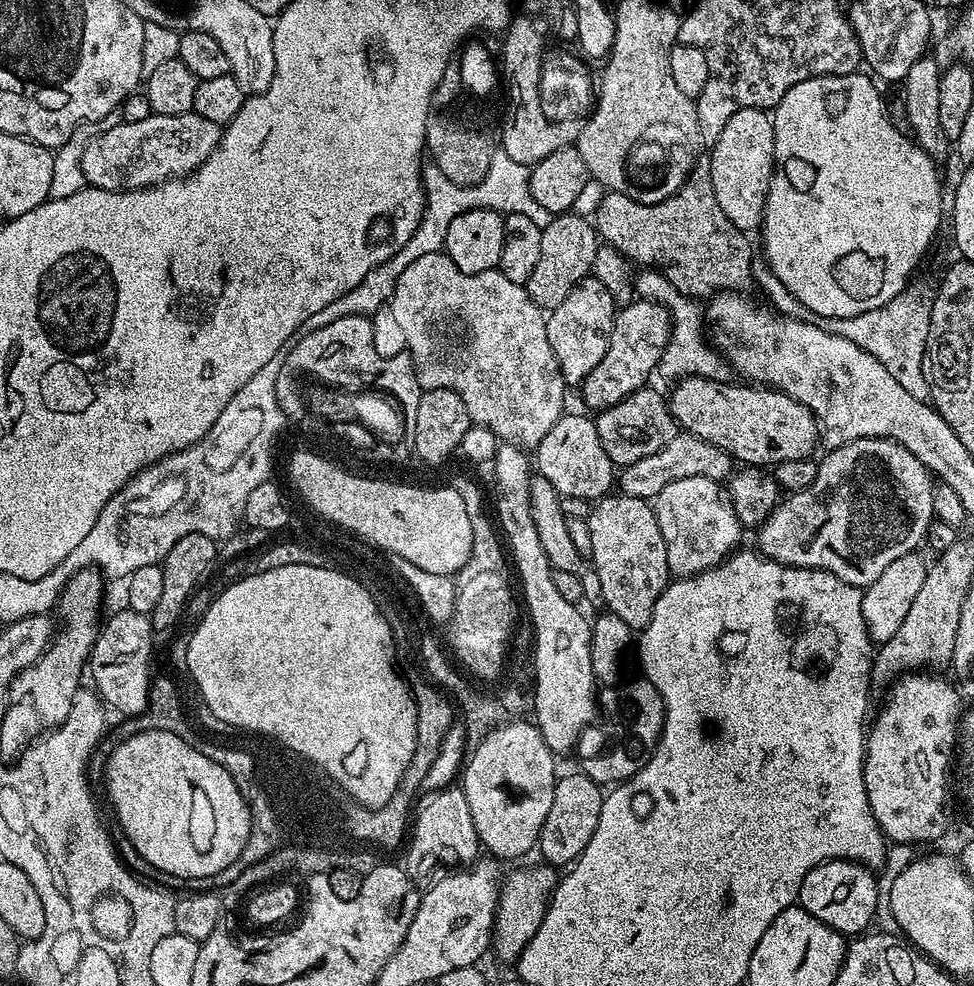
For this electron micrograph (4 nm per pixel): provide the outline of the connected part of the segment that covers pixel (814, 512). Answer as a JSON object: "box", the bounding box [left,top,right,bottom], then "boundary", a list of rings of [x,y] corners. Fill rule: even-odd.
{"box":[755,436,934,590],"boundary":[[[877,436],[874,438],[862,438],[861,440],[844,444],[840,448],[833,448],[827,455],[828,457],[824,461],[821,459],[816,465],[814,482],[810,482],[810,486],[806,486],[806,490],[798,490],[785,495],[780,503],[776,505],[773,512],[764,519],[764,523],[759,525],[758,531],[755,533],[755,535],[757,534],[756,540],[760,543],[757,544],[758,551],[763,556],[768,556],[780,564],[792,564],[795,568],[817,568],[823,572],[829,572],[838,578],[842,578],[842,582],[863,590],[876,581],[882,574],[882,570],[886,570],[886,566],[890,566],[890,562],[894,562],[894,558],[902,558],[907,552],[917,551],[921,547],[919,544],[923,545],[925,543],[928,527],[932,525],[934,519],[934,477],[927,466],[922,462],[918,462],[918,458],[914,458],[914,454],[910,454],[910,450],[906,450],[906,446],[902,446],[896,440],[883,440]]]}

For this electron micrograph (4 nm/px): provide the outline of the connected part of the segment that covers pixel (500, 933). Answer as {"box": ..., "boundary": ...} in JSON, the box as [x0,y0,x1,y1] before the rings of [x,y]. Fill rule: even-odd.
{"box":[492,862,558,961],"boundary":[[[539,862],[533,868],[516,868],[503,877],[500,885],[500,897],[496,907],[496,927],[492,929],[492,948],[504,960],[519,961],[522,950],[538,934],[542,918],[548,909],[552,892],[558,883],[558,872],[555,867]]]}

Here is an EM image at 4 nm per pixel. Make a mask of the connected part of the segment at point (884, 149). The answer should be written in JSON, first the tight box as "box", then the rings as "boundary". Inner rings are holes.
{"box":[762,70,946,319],"boundary":[[[857,70],[850,74],[842,74],[841,76],[815,76],[814,78],[806,78],[806,82],[798,82],[790,90],[786,90],[786,94],[775,106],[771,113],[772,125],[774,126],[774,162],[776,163],[775,170],[772,171],[772,181],[770,182],[770,190],[768,197],[764,203],[764,223],[762,225],[762,233],[764,232],[764,249],[762,255],[768,260],[774,274],[781,279],[782,284],[787,290],[799,301],[805,310],[813,317],[823,319],[846,319],[851,316],[862,314],[864,311],[874,310],[876,307],[886,306],[891,300],[898,300],[899,296],[908,288],[910,281],[913,279],[912,271],[920,264],[920,259],[928,252],[928,247],[932,244],[932,239],[936,236],[936,231],[940,228],[940,215],[945,215],[946,212],[946,192],[940,189],[940,172],[937,161],[926,154],[926,150],[922,150],[915,139],[909,138],[901,129],[895,128],[890,122],[890,118],[886,115],[886,100],[885,97],[880,97],[878,89],[872,85],[873,77],[871,75],[863,76],[863,71]]]}

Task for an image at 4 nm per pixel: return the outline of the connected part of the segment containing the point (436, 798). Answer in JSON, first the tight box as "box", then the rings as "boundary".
{"box":[410,787,482,866],"boundary":[[[463,787],[436,788],[433,792],[427,792],[414,804],[414,823],[410,828],[413,850],[429,852],[434,859],[452,864],[448,866],[471,865],[481,855],[482,845],[474,830],[474,818],[470,818],[470,805],[466,803]]]}

